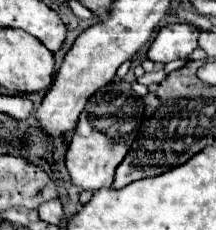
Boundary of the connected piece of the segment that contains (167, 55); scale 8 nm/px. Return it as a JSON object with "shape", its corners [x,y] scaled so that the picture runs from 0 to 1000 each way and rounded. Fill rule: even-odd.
{"shape":[[[778,104],[731,130],[676,243],[685,261],[741,278],[870,252],[917,209],[917,157],[926,122],[889,104]]]}

